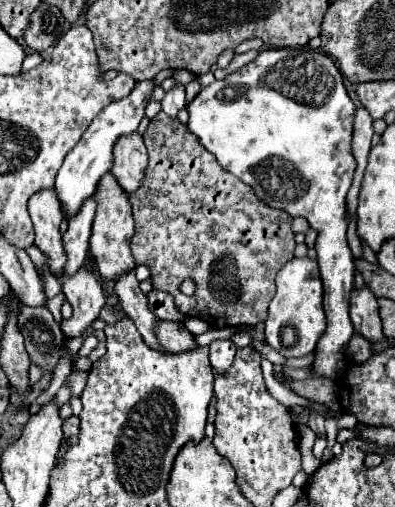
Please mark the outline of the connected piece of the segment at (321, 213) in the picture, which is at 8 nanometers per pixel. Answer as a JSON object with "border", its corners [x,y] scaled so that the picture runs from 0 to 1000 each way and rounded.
{"border":[[[686,95],[661,99],[656,110],[600,142],[580,146],[565,158],[544,158],[539,166],[509,174],[509,181],[473,205],[478,217],[478,256],[504,272],[504,280],[544,304],[549,320],[630,363],[651,391],[696,406],[706,414],[727,414],[737,426],[777,430],[782,446],[808,458],[803,465],[803,517],[813,529],[818,552],[818,604],[828,619],[828,651],[803,675],[797,710],[782,722],[787,746],[833,746],[853,750],[873,730],[868,686],[884,679],[899,659],[889,627],[884,627],[884,592],[894,576],[894,544],[899,521],[894,501],[878,485],[873,454],[873,387],[894,355],[899,312],[889,304],[889,256],[894,256],[894,225],[899,205],[878,189],[868,170],[863,142],[843,126],[843,118],[787,95]]]}

